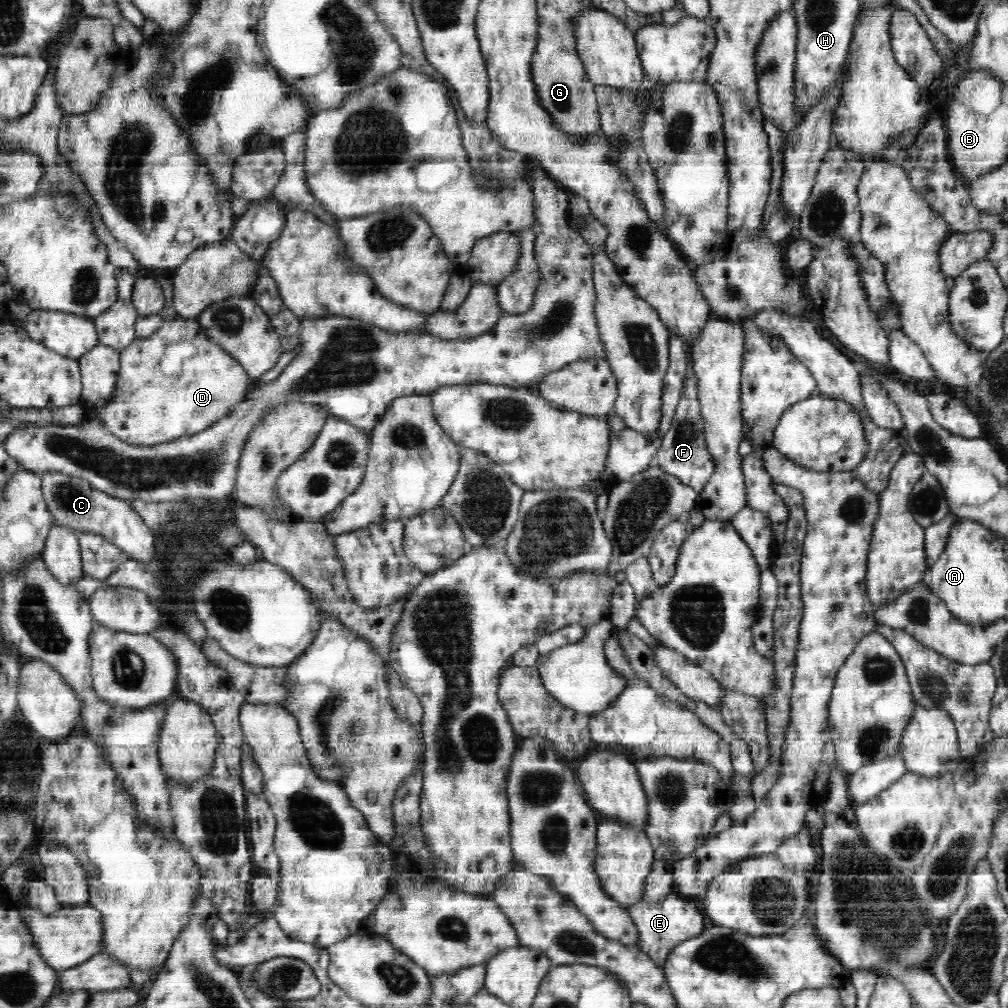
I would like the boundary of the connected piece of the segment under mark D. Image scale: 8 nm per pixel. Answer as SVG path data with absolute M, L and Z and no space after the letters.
M180 318L166 320L161 325L159 330L156 330L154 334L150 336L136 339L132 341L124 350L119 351L119 371L118 378L116 382L116 388L112 394L112 399L110 399L106 406L98 407L97 409L90 408L87 418L96 418L103 421L112 433L116 436L122 437L124 441L128 441L131 444L136 445L154 445L160 444L162 441L172 441L178 438L182 438L185 434L192 435L198 432L206 430L211 427L214 423L223 419L224 416L230 414L232 408L243 402L246 399L246 392L250 390L250 378L246 374L246 369L235 359L232 353L227 352L226 349L222 347L219 343L216 343L210 335L204 330L204 326L200 325L200 322L195 318Z

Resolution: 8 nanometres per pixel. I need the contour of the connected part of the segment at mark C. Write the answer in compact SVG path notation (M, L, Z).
M38 472L41 480L43 499L54 516L56 525L71 526L76 532L95 533L108 542L121 548L129 558L136 559L140 564L158 562L154 540L156 536L149 531L144 519L136 514L132 506L125 500L110 496L96 490L87 480L59 472Z

